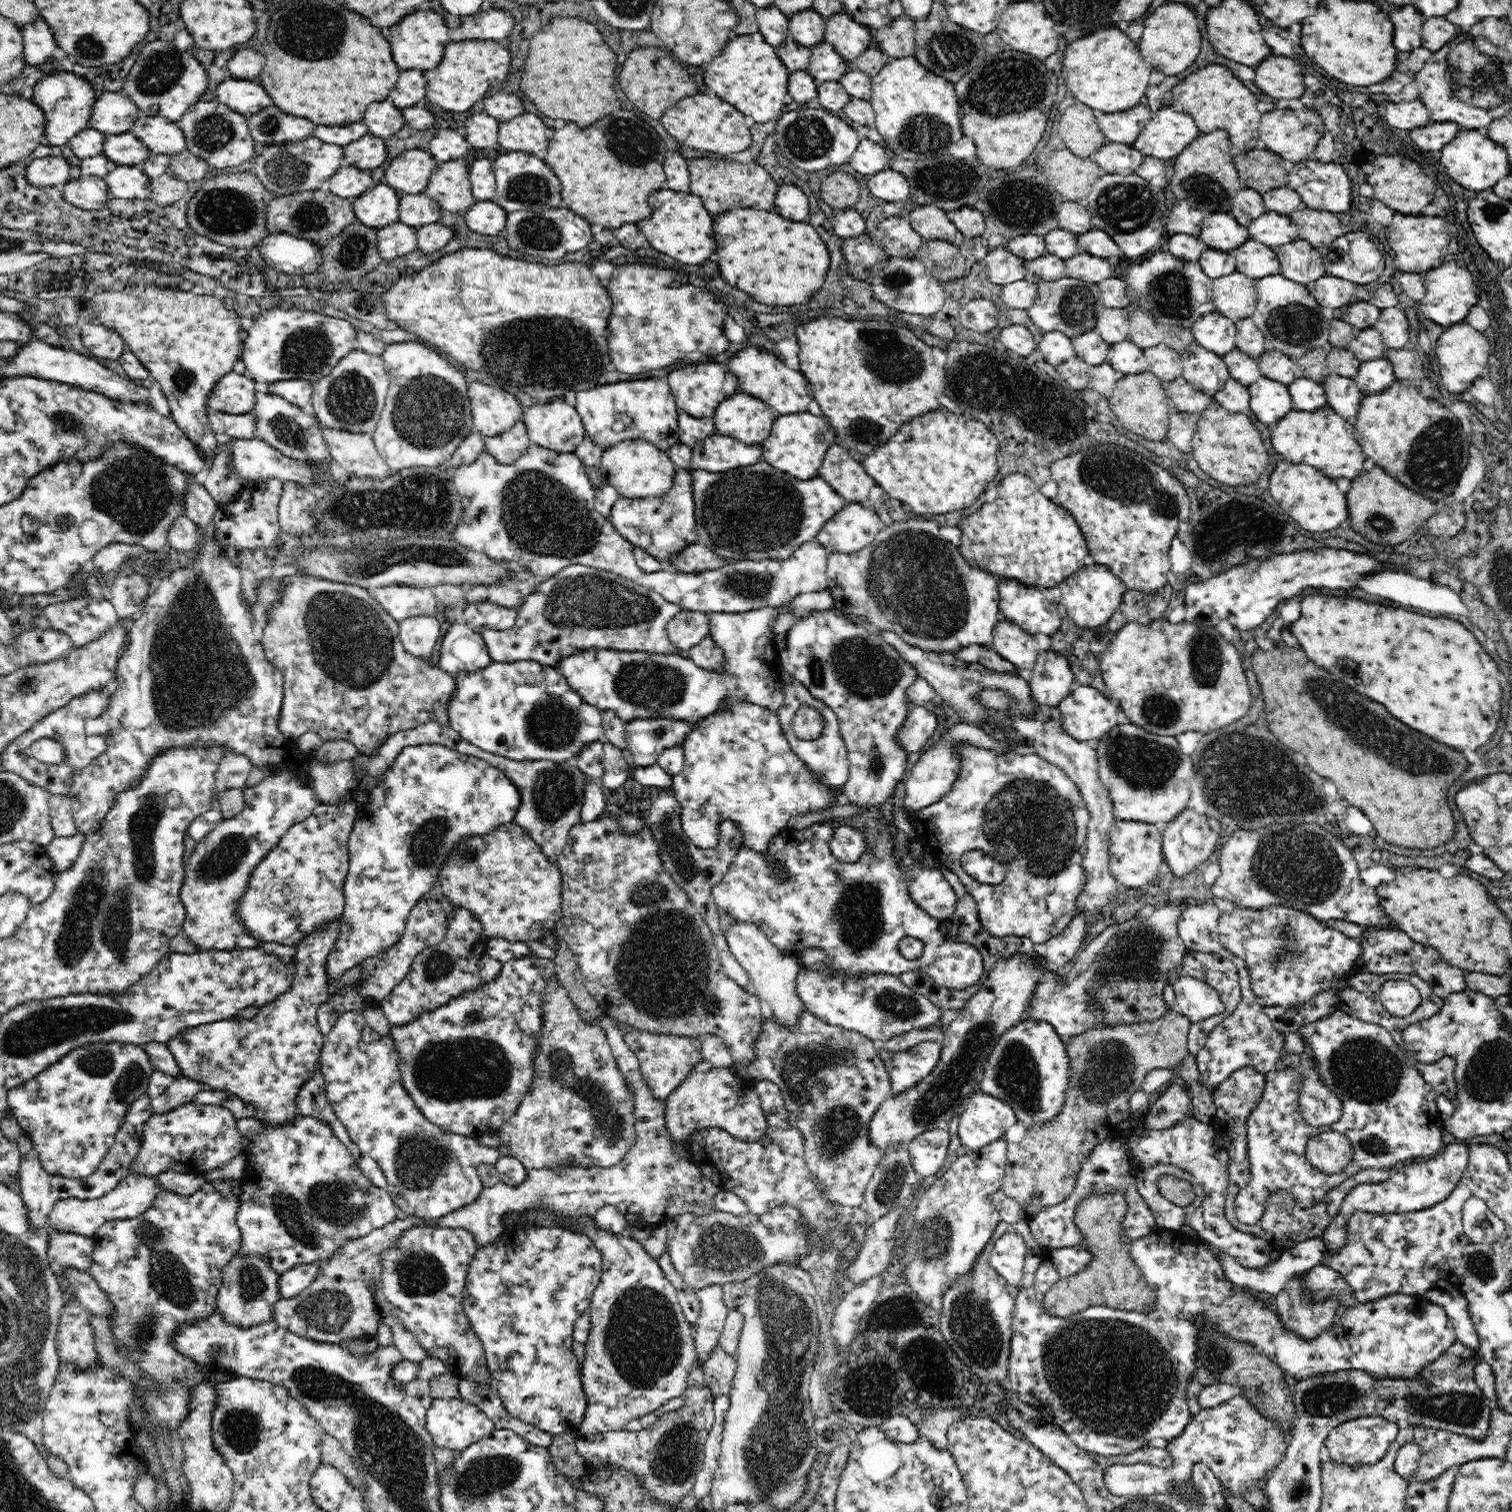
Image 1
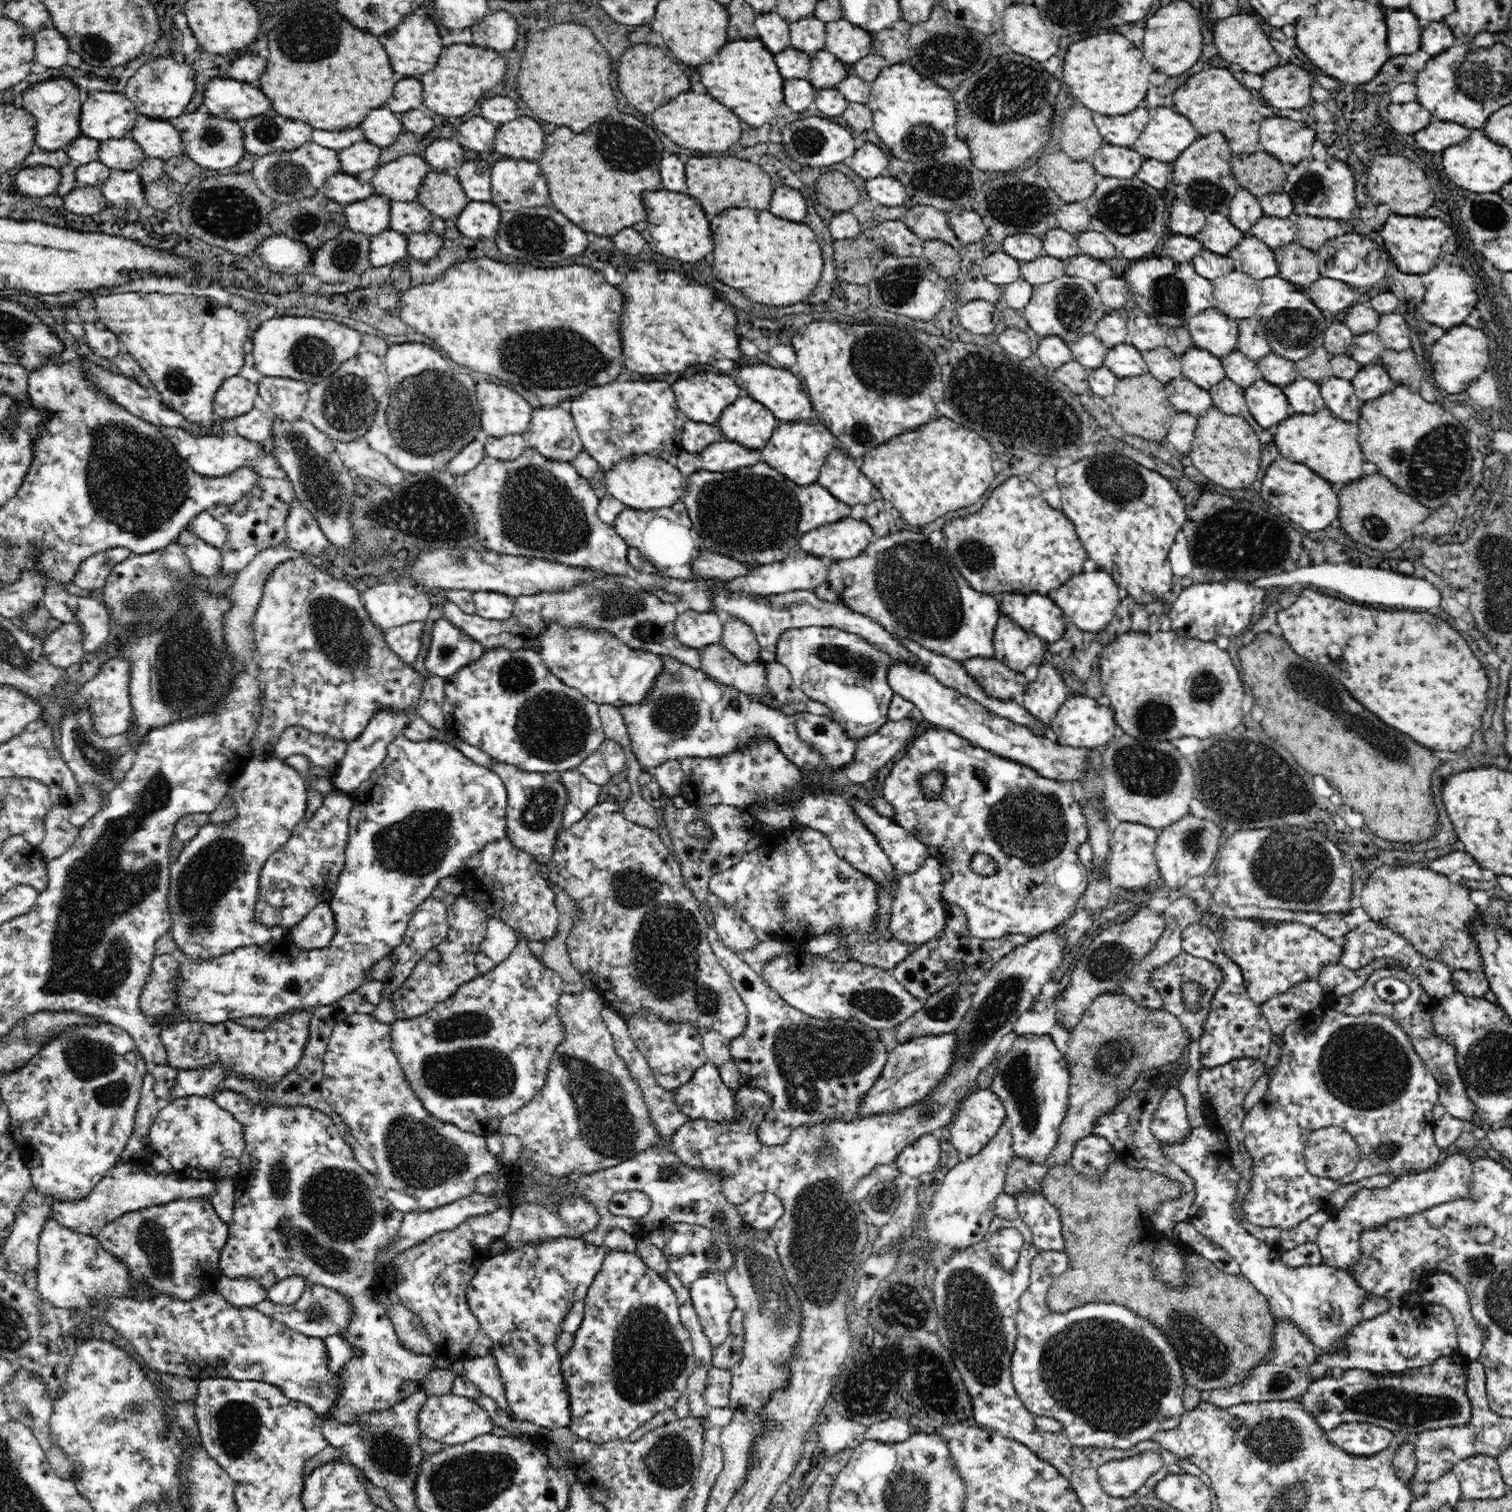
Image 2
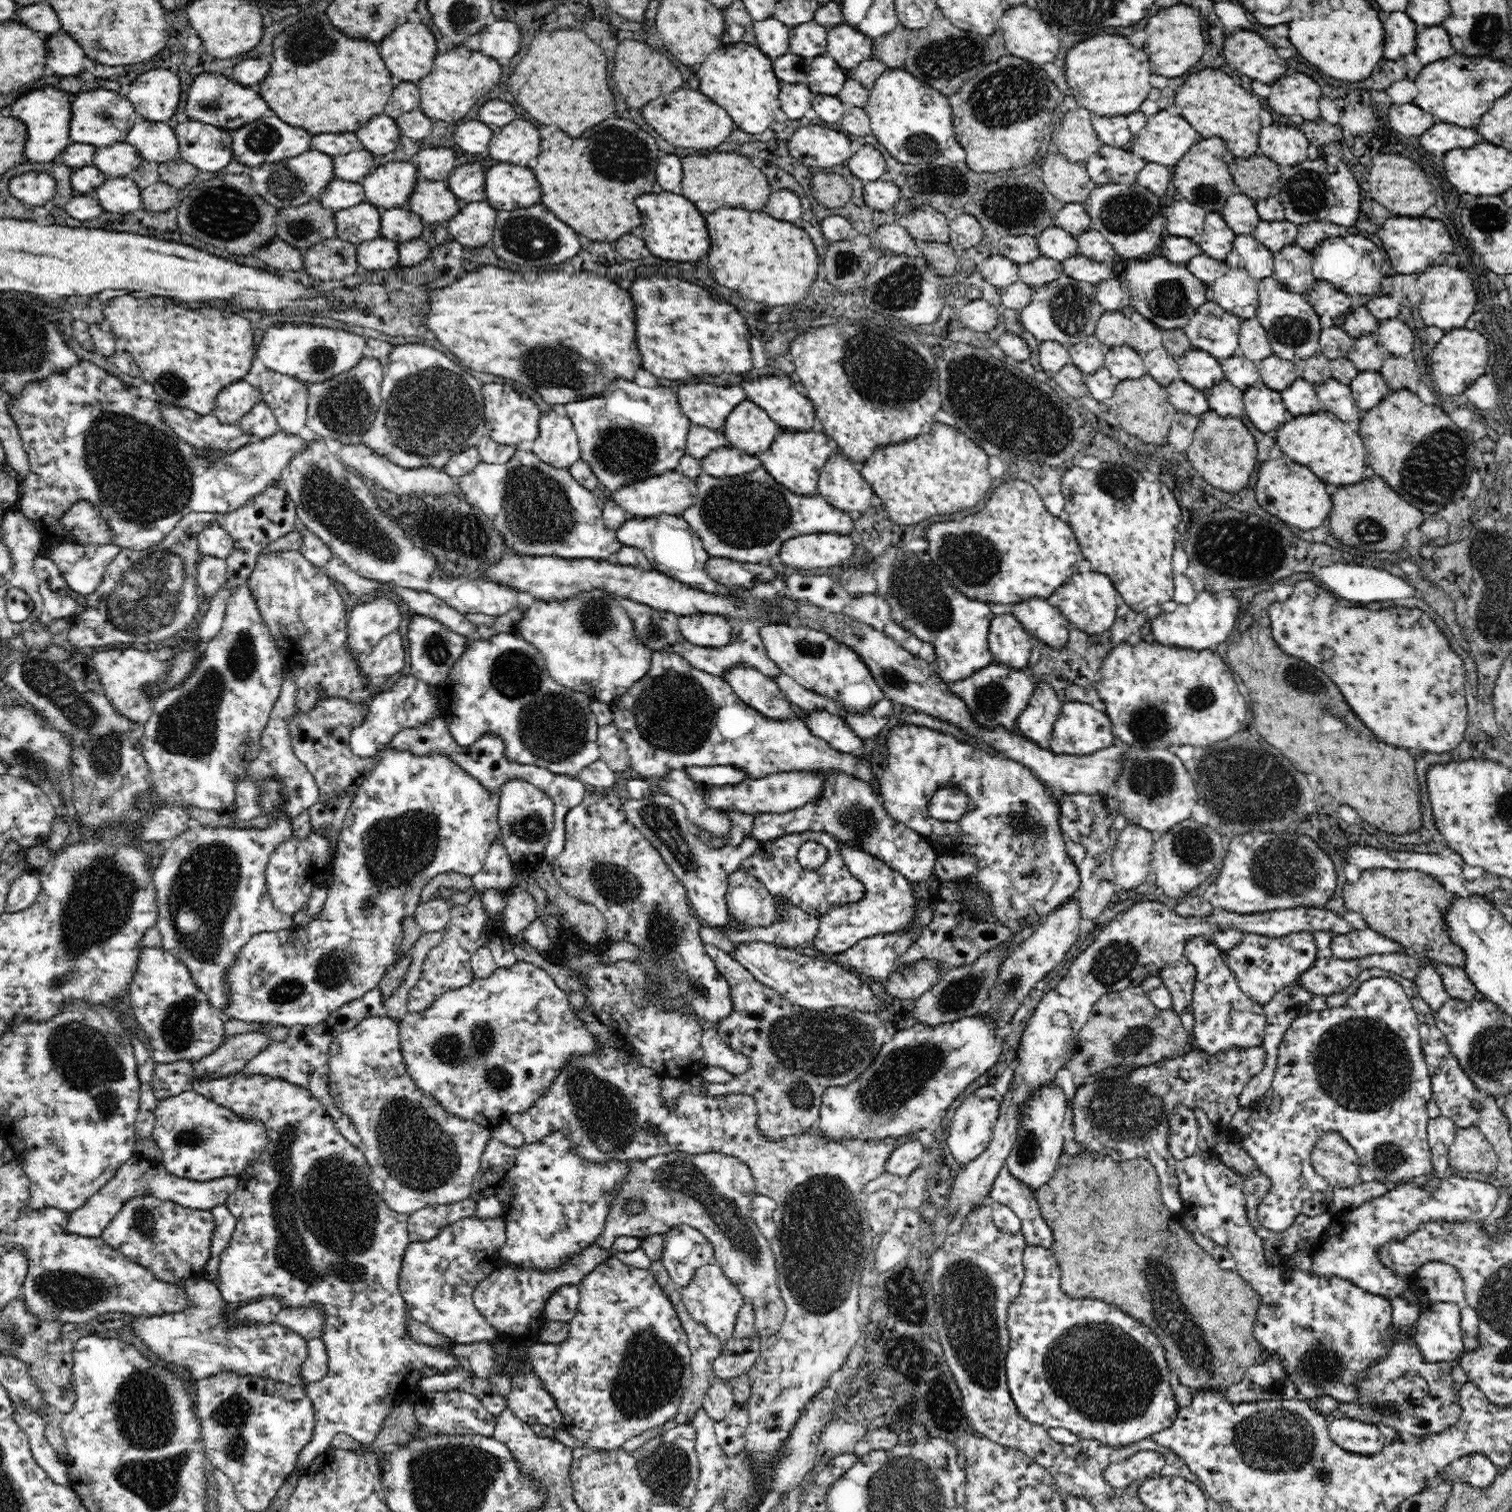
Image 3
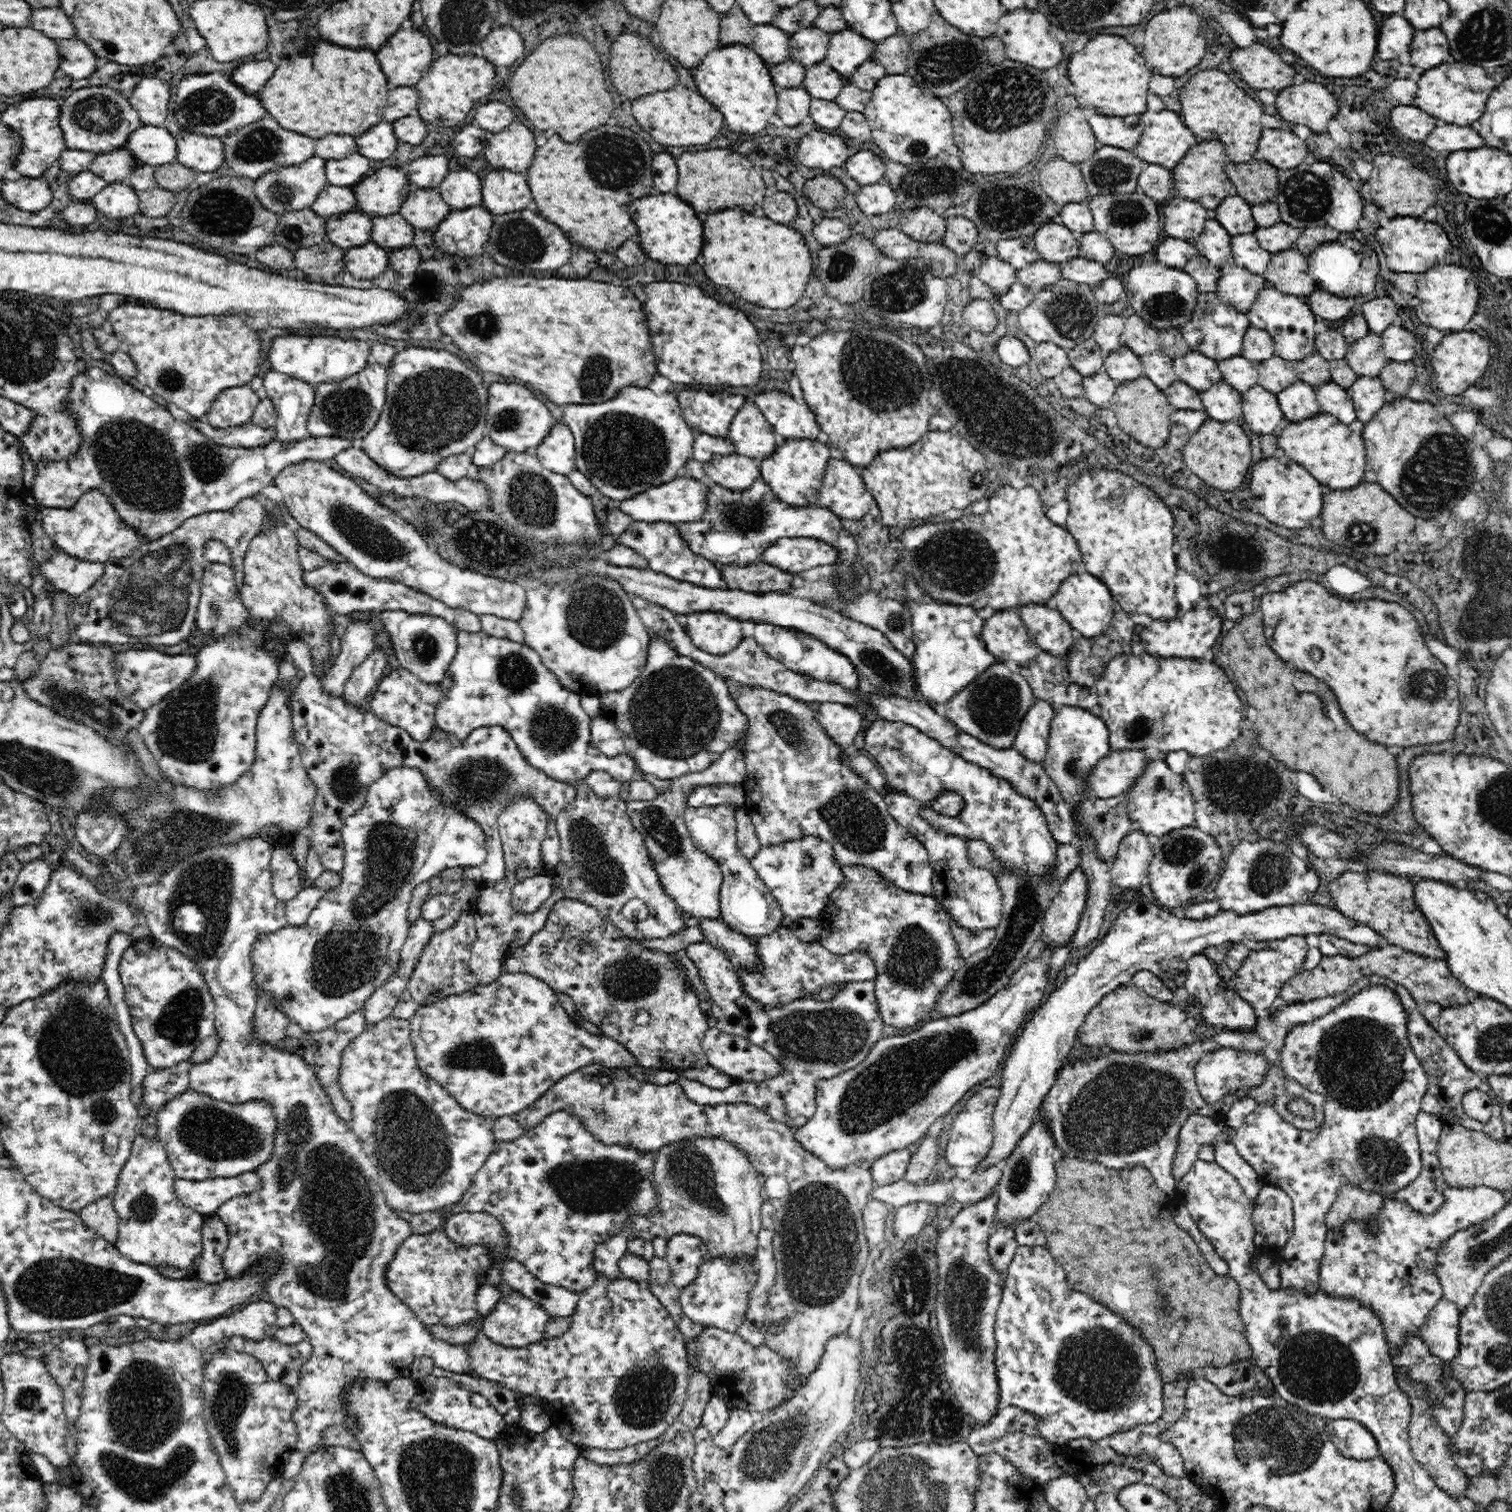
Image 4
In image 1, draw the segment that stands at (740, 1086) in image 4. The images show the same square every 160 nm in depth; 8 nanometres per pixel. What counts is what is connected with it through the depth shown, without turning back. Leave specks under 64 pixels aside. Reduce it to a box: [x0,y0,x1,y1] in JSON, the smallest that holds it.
[642,786,892,1207]

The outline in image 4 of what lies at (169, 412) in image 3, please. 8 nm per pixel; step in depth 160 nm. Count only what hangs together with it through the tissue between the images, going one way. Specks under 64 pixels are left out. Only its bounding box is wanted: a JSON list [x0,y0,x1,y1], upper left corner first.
[191,419,276,448]

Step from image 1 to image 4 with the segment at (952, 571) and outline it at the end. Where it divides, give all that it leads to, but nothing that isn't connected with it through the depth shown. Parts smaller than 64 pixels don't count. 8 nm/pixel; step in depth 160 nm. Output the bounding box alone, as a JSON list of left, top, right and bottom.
[904,600,998,709]

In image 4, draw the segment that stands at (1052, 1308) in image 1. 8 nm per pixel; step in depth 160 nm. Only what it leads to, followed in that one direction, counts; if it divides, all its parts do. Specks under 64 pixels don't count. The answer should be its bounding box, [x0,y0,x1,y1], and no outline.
[1031,1155,1252,1383]

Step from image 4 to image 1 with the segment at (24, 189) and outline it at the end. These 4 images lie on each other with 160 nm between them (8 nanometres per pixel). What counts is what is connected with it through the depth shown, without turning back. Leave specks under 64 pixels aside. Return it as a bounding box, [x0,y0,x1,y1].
[25,156,70,187]

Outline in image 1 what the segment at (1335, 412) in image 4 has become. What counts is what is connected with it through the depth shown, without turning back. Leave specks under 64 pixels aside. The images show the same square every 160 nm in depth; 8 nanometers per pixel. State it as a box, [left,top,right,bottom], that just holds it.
[1322,374,1365,420]

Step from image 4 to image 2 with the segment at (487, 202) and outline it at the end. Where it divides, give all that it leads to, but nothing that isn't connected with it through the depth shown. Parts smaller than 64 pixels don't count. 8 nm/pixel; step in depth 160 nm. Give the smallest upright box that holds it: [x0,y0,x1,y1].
[491,158,550,211]

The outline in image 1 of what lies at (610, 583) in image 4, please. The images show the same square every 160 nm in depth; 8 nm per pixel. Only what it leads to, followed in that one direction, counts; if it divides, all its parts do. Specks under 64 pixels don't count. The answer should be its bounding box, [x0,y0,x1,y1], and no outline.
[556,591,835,722]

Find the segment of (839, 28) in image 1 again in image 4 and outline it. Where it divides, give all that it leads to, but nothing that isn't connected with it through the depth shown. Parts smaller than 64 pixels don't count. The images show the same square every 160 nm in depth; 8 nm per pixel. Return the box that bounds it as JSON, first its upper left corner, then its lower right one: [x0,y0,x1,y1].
[823,28,876,78]

